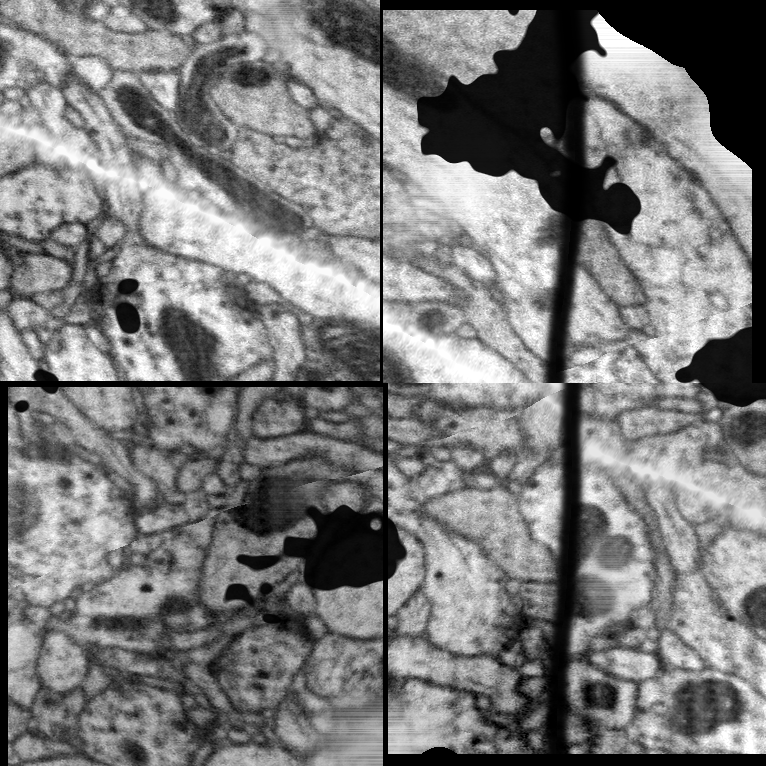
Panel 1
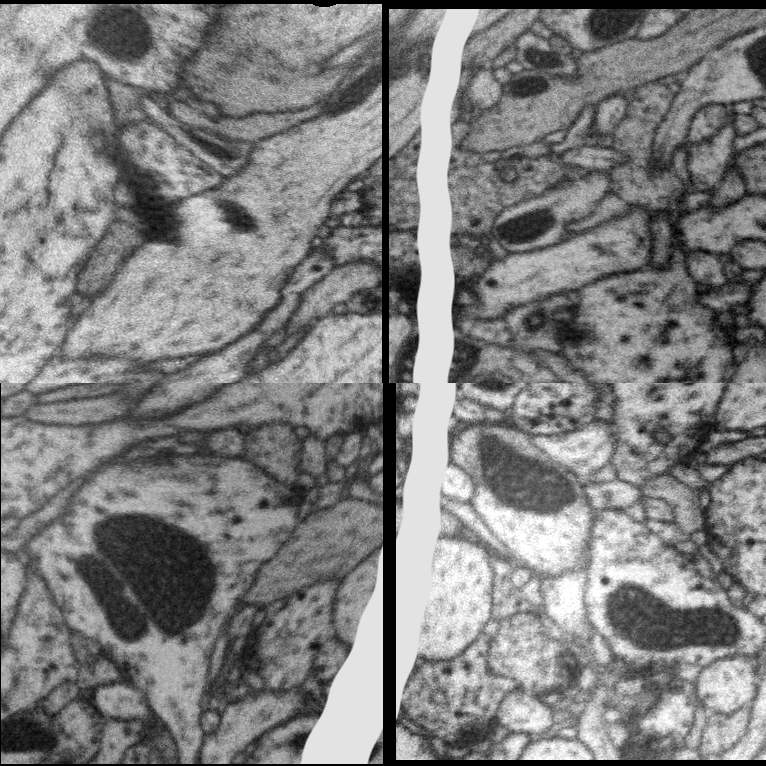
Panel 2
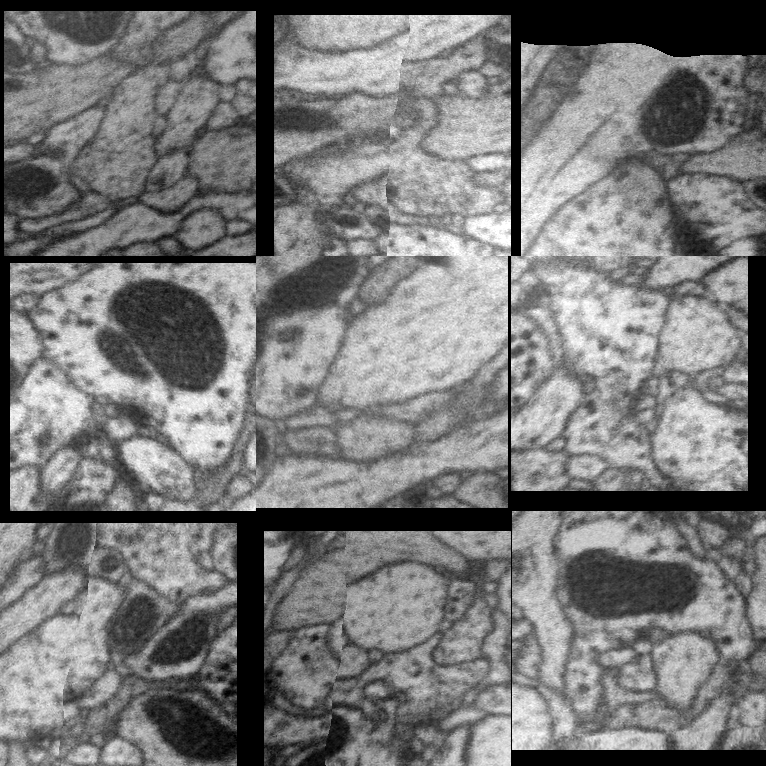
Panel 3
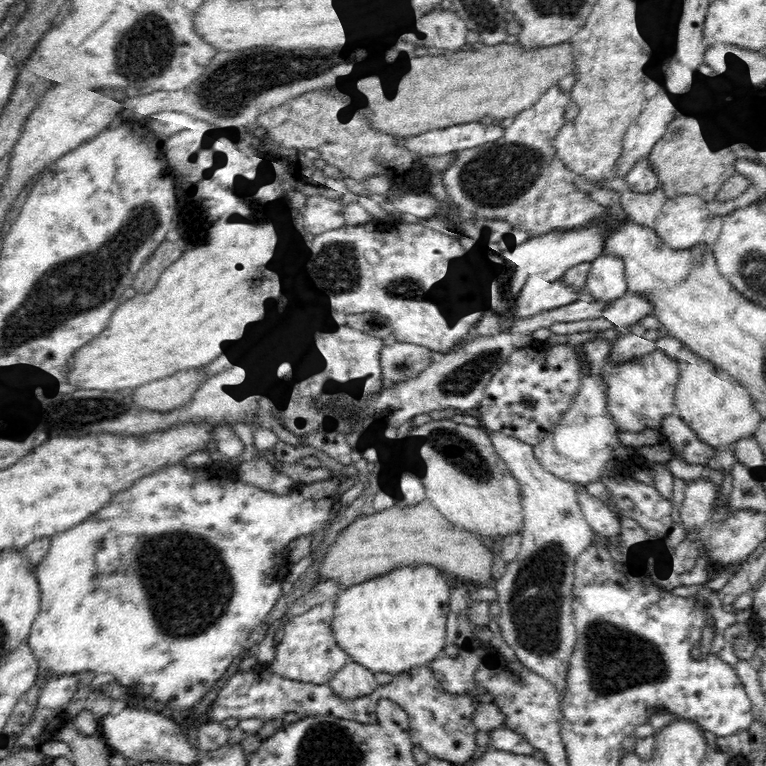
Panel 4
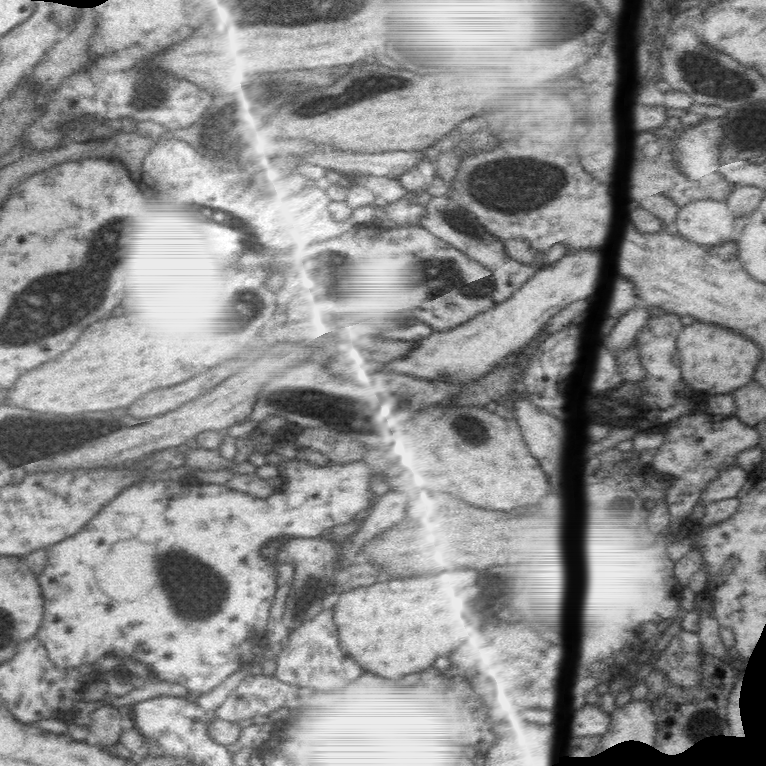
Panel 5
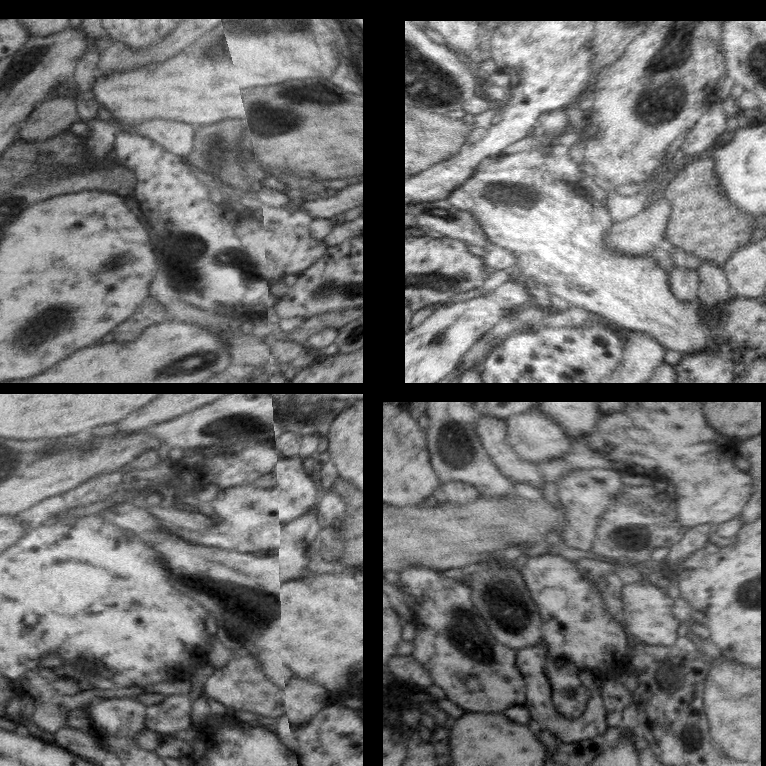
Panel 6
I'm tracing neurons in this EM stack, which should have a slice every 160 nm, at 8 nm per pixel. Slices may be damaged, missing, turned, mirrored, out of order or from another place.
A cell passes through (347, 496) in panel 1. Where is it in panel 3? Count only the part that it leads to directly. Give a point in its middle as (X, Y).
(118, 753)

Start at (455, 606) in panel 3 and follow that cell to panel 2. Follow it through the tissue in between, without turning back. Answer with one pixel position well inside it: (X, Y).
(506, 600)

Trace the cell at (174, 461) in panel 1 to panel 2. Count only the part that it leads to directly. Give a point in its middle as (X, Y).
(728, 455)

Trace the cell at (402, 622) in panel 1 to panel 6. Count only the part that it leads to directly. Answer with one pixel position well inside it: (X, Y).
(299, 701)

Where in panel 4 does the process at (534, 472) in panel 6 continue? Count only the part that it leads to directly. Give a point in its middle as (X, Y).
(602, 519)

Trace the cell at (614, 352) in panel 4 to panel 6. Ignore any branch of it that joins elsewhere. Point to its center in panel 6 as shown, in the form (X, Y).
(532, 437)

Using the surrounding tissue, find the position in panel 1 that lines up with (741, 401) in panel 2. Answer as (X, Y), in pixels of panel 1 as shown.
(110, 397)

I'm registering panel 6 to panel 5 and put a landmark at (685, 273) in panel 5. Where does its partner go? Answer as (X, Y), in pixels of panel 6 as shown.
(725, 325)

